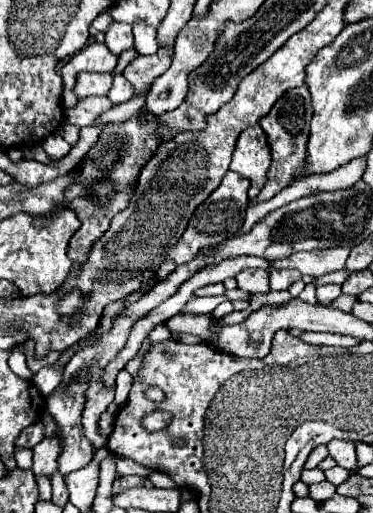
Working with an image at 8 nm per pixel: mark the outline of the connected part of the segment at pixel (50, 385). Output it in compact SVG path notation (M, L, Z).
M44 367L33 376L33 383L43 396L50 395L62 380L64 367Z

